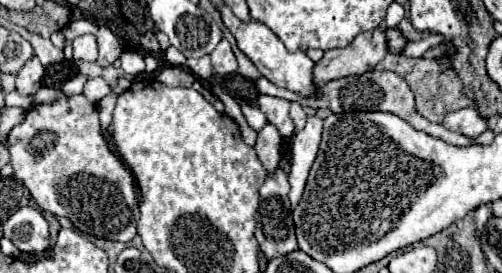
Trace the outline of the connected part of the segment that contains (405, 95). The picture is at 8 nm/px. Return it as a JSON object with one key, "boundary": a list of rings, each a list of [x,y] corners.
{"boundary":[[[368,71],[362,75],[352,75],[352,77],[342,77],[342,79],[334,79],[326,85],[320,87],[320,97],[312,97],[312,99],[300,99],[302,105],[308,105],[312,109],[320,109],[326,107],[332,113],[344,113],[344,111],[388,111],[394,113],[398,117],[402,117],[404,121],[408,121],[414,129],[424,131],[432,137],[440,137],[442,141],[450,143],[450,145],[470,145],[472,141],[460,133],[452,133],[448,129],[444,129],[440,123],[432,123],[428,119],[424,119],[418,111],[416,111],[416,103],[414,103],[414,93],[410,89],[410,85],[396,73],[392,71]]]}

